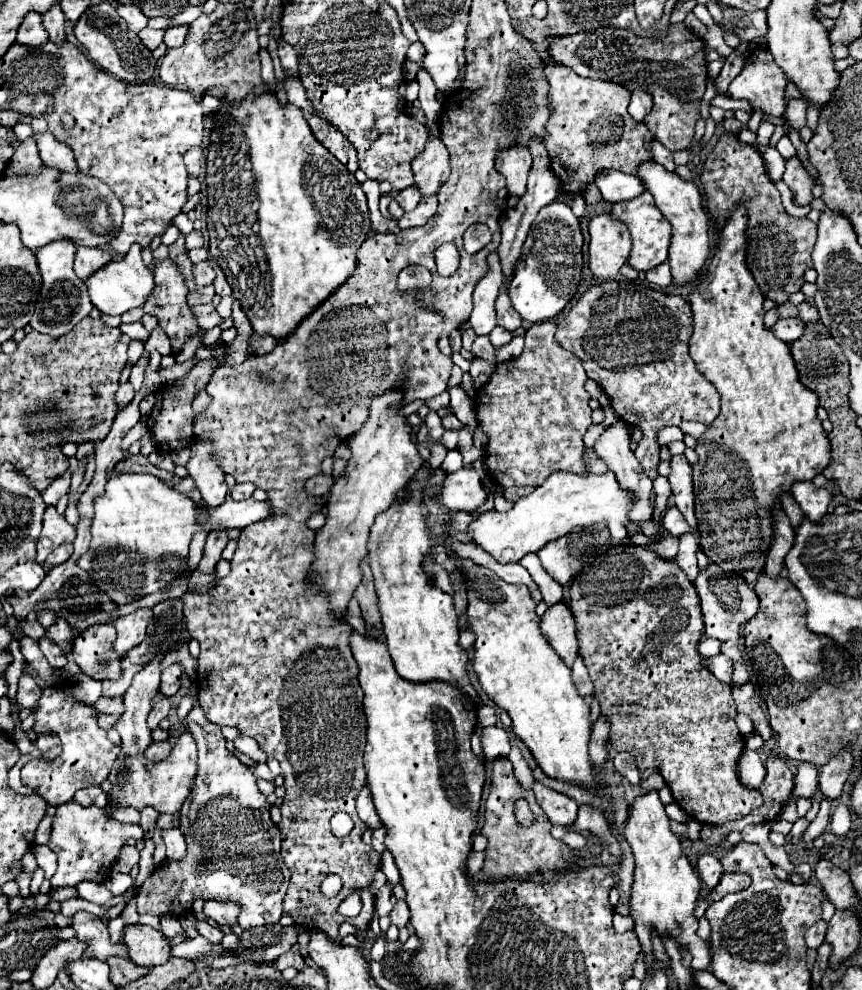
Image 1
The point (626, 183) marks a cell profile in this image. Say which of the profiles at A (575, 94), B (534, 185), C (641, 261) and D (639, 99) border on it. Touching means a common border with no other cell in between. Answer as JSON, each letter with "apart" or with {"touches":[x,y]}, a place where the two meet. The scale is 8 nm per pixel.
{"A":{"touches":[612,169]},"B":"apart","C":{"touches":[630,198]},"D":"apart"}

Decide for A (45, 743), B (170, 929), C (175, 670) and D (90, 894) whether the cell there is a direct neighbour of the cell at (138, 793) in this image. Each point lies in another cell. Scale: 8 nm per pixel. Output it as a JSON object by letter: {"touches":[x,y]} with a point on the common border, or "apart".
{"A":"apart","B":"apart","C":{"touches":[159,682]},"D":"apart"}

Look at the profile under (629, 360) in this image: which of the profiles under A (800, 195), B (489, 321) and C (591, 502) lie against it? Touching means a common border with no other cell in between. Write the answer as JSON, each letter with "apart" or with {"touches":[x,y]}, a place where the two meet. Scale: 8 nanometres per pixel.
{"A":"apart","B":"apart","C":"apart"}

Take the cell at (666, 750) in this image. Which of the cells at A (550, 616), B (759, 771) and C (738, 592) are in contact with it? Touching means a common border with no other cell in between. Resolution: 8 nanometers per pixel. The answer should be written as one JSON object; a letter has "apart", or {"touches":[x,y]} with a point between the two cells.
{"A":{"touches":[575,626]},"B":{"touches":[739,777]},"C":{"touches":[700,606]}}

